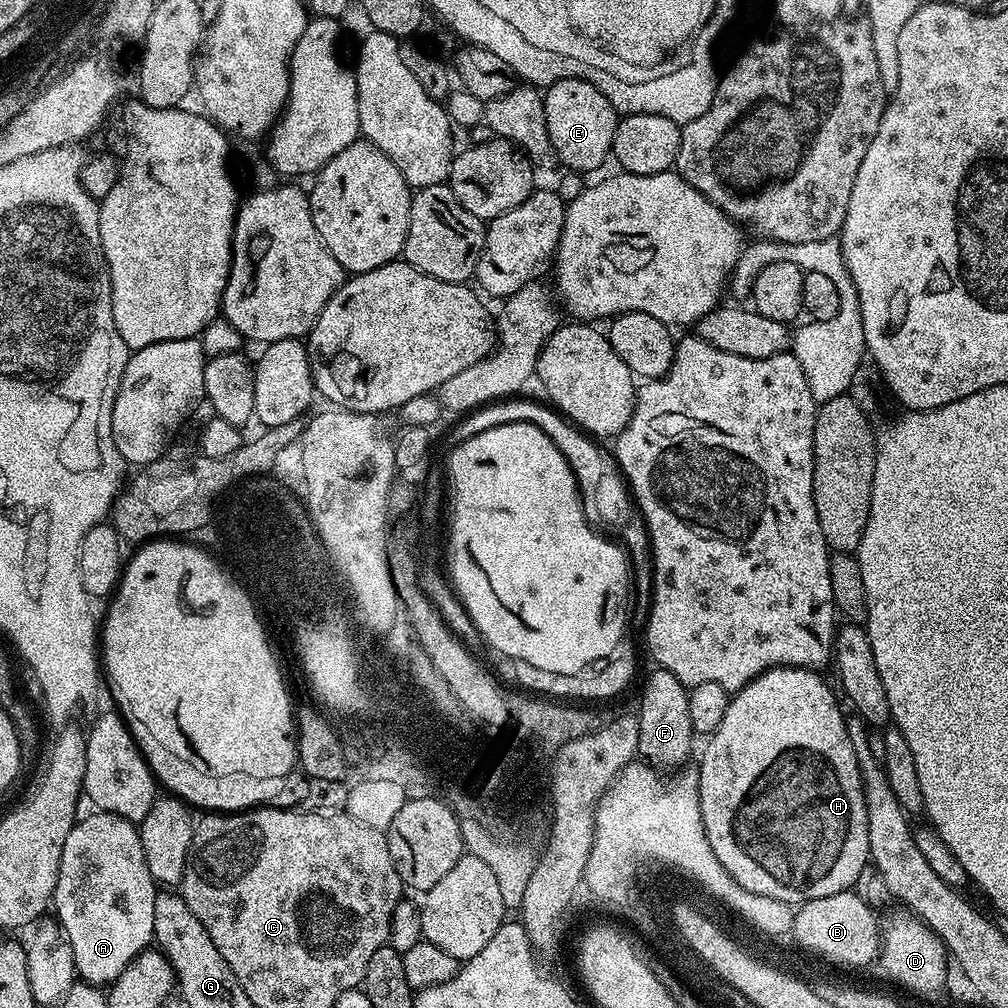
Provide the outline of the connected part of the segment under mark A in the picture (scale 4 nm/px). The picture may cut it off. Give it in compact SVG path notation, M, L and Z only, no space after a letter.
M99 810L93 816L77 819L76 825L66 834L66 846L62 846L62 866L56 889L52 895L55 919L64 937L70 942L76 975L85 984L108 986L119 978L132 959L143 952L154 940L154 898L158 885L146 866L146 854L142 854L140 829L133 821Z

